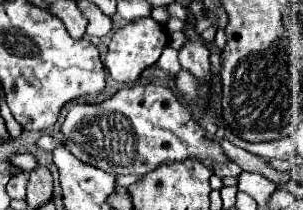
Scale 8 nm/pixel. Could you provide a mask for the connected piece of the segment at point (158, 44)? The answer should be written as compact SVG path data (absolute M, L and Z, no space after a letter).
M139 19L133 21L121 29L117 29L111 37L109 43L109 51L105 57L105 67L109 69L109 75L117 81L117 83L133 83L147 67L151 67L153 63L157 63L161 51L169 45L169 35L167 35L167 27L157 23L155 19Z

